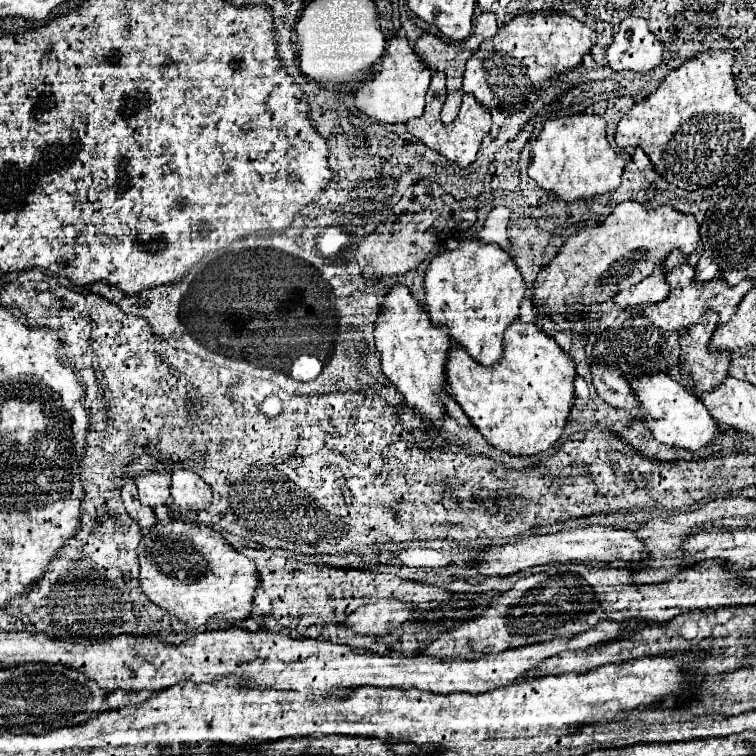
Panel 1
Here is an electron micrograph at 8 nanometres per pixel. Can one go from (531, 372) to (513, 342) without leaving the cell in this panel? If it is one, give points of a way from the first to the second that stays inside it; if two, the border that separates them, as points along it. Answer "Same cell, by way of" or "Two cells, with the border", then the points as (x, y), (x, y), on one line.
Same cell, by way of (526, 348)

